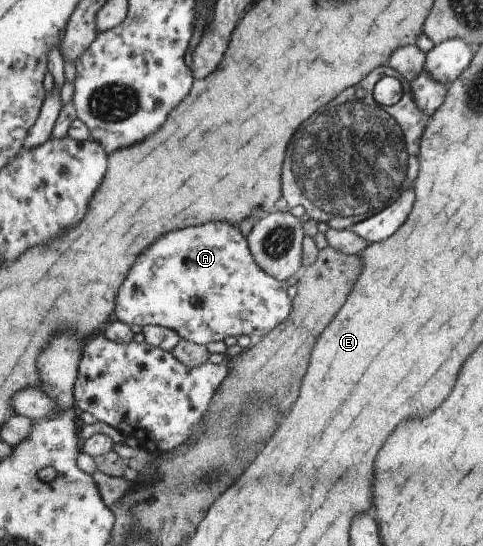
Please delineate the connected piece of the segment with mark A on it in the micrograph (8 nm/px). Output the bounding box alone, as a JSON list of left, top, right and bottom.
[114,220,294,346]

